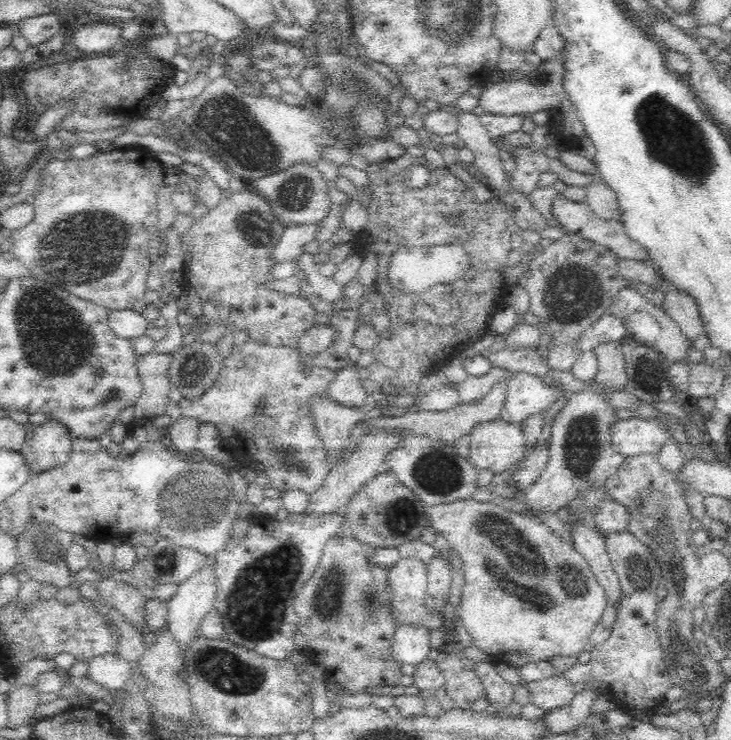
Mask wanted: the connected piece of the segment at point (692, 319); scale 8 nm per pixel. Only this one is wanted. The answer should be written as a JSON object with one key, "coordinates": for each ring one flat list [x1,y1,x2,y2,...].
{"coordinates":[[674,290,664,294,662,309,678,325,683,337,689,342,704,332,697,304,684,291]]}

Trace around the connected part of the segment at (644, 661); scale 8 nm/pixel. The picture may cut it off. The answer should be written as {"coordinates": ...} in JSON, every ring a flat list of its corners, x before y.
{"coordinates":[[614,531,613,533,605,535,606,553,608,554,610,563,612,564,614,573,620,581,620,589,622,589,622,596,618,600,616,606,616,618,614,624,610,628,610,634,597,645,594,645,590,651,590,660,580,663,572,663,566,670,558,670,552,662,540,661,533,664,526,664,524,668,519,669,520,685,527,687,530,682,536,682,553,677,562,677,564,681,574,685,575,683,584,683,588,678,606,684,608,686,607,696,610,696,617,704,617,708,622,712,630,715,638,715,640,712,654,712,658,706,666,703,665,694,674,686,668,675,666,663,664,662,664,651,660,646,660,639,658,639,659,632,657,631,657,607,659,606,658,598,656,597,657,588,662,583,662,576,660,572,660,562,652,554,648,547,639,542,633,534,626,531]]}

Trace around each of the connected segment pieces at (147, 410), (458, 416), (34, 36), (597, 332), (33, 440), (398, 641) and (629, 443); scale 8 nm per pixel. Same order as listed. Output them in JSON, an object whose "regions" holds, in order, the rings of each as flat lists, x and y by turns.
{"regions":[[[154,351,137,358,142,392,133,406,132,426,144,425,147,420,166,414,170,401,169,390,172,387,168,371,173,359,173,354,159,354]],[[510,372,506,373,497,383,494,383,494,386,484,398,472,402,472,404,458,404,454,408,450,408,450,410,444,410,444,412,408,411,407,414,402,414,402,416,394,416,387,412,380,417,367,418,365,420,366,428,370,430,384,427,384,429,392,429,392,431,406,429,406,436,408,437,428,437,429,439,441,441,443,444,454,443,461,436,470,434,479,424,498,418,500,410,504,408,504,400,506,400,511,374]],[[54,13,42,16,35,16,21,20,16,24,16,28,28,41,30,46,37,46,50,40,54,34,62,30,61,19]],[[612,313,603,314,598,317,596,322,590,325,586,332,582,332,578,339,578,347,581,352,591,351,598,343,608,341,622,342,628,338,626,327,622,319,612,315]],[[48,419,27,434,19,453,26,468,36,475,66,464,72,440,63,424]],[[397,624,393,638,392,655,400,664,416,666,427,659,431,632,423,624]],[[629,417,628,419,618,419,618,422,614,422,612,426,612,447,616,451,620,451,624,458,635,457,638,455,656,455,657,452,665,446,668,440,673,440,673,435,668,433,666,425,662,425,662,422,654,417,650,418,638,418]]]}

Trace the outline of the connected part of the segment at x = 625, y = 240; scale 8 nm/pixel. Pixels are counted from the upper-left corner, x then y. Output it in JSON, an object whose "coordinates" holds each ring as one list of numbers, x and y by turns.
{"coordinates":[[558,194,552,200,552,215,554,215,556,223,564,227,568,237,572,239,590,241,605,246,611,253,614,253,622,260,647,260,647,250,629,237,625,224,621,221,599,218,584,201,574,202,565,198,564,195]]}

